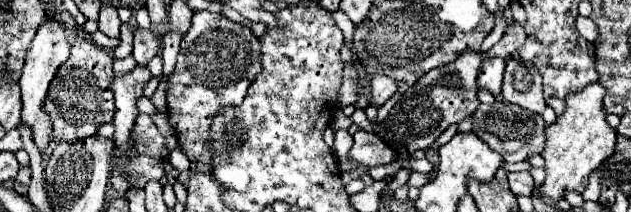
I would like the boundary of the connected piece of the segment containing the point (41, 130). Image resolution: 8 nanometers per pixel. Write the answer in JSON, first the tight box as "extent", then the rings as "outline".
{"extent":[19,19,71,153],"outline":[[[45,19],[43,25],[37,29],[37,35],[35,35],[35,39],[31,43],[31,49],[29,49],[27,57],[25,57],[23,73],[21,73],[21,79],[19,79],[21,95],[23,95],[21,121],[27,123],[33,129],[33,137],[35,137],[35,143],[37,143],[37,147],[39,147],[41,153],[47,149],[49,133],[51,133],[49,115],[45,111],[41,111],[41,107],[43,107],[43,101],[47,97],[49,83],[55,77],[57,69],[69,59],[69,51],[71,51],[71,45],[69,45],[67,35],[65,35],[65,25],[59,23],[59,21],[55,21],[55,19]]]}

